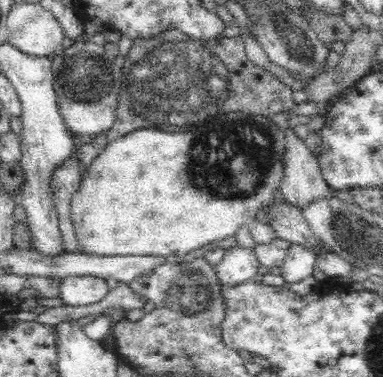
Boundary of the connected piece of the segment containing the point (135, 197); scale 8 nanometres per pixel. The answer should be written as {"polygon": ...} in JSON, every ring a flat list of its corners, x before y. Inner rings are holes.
{"polygon":[[233,111,229,115,221,115,215,119,207,120,201,127,193,127,193,131,183,131,175,133,166,129,143,128,139,131,132,131,124,137,115,139,108,143,90,165,83,167,81,182,73,193,71,207,69,207,69,218,71,218,71,228,77,238,77,248,79,254,100,255,103,256,148,256,162,257,171,260,175,257,185,257,192,251,203,248,208,244,234,236,242,226,249,226,256,222,256,214,264,208,267,208,272,202,274,192,278,191,279,181,283,177,283,164,281,157,284,152,284,135,285,131,281,130,274,122,269,120,265,115,245,115,244,113],[213,173,219,175,219,181,213,181]]}

